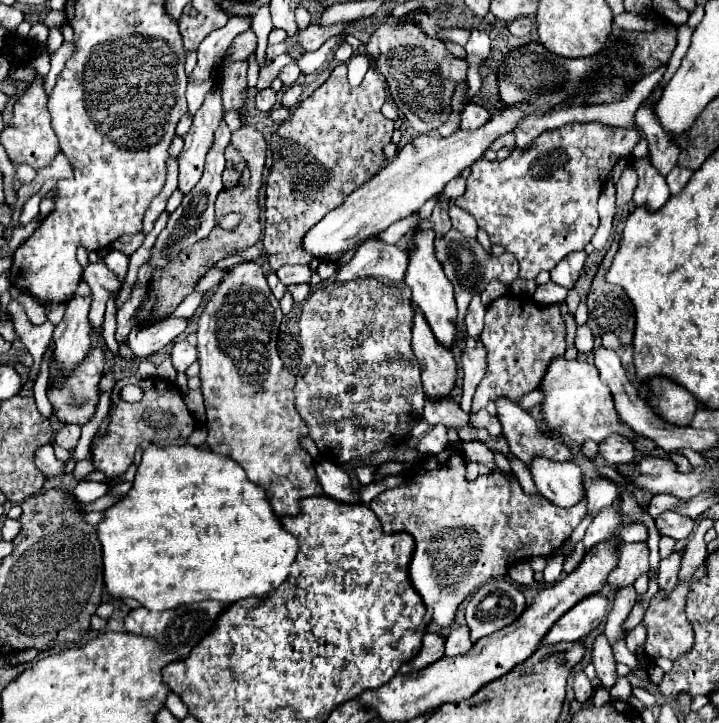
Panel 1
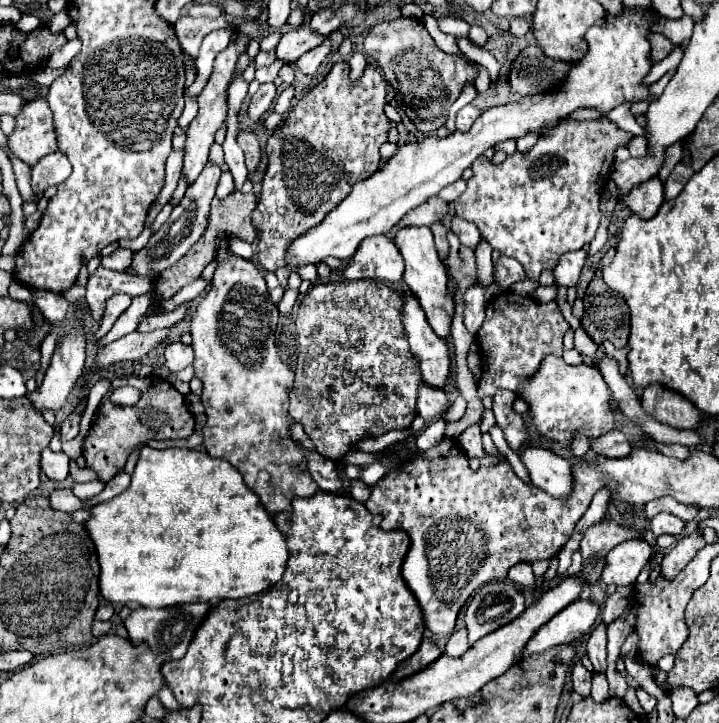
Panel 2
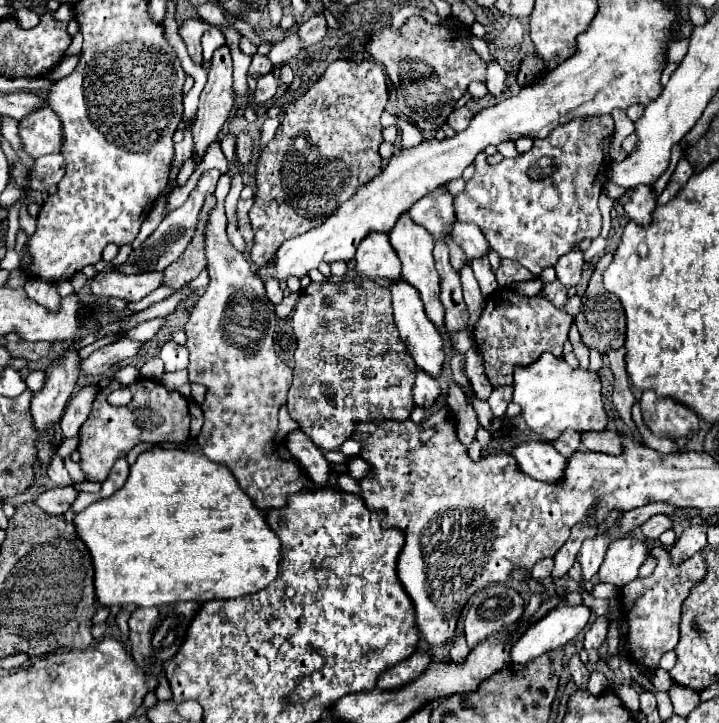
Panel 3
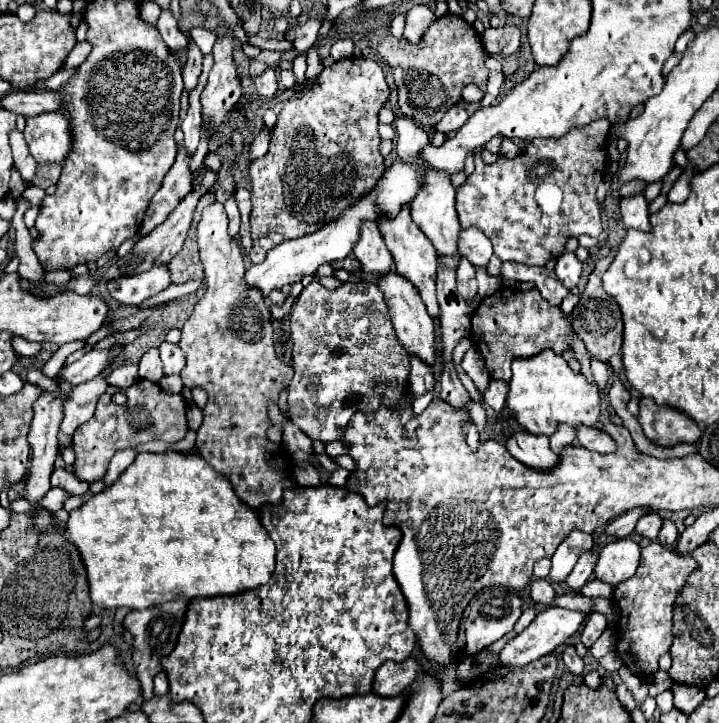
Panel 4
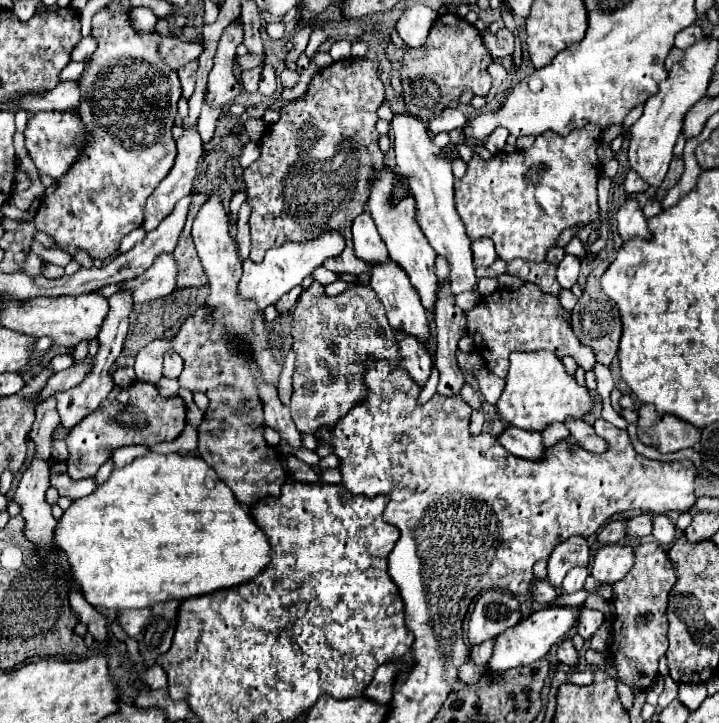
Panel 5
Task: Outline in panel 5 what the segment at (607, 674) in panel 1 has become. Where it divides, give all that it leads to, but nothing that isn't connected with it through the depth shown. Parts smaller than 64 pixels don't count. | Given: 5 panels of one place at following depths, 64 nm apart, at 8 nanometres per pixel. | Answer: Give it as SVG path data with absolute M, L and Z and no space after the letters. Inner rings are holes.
M580 606L578 608L578 634L584 640L588 640L598 630L598 626L602 624L602 620L604 620L604 614L602 612Z

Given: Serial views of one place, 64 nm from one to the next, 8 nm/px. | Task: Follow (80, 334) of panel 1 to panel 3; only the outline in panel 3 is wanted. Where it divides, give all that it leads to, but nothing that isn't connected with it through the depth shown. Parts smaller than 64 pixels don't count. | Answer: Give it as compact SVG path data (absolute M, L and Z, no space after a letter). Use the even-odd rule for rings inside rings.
M70 350L64 354L64 362L54 366L54 368L48 368L46 374L48 374L48 380L46 380L46 386L42 390L34 392L34 398L32 398L32 418L34 418L34 428L38 432L38 438L36 438L36 450L38 450L38 468L40 468L40 474L44 476L46 474L46 468L48 464L52 462L54 454L56 454L56 448L52 444L54 440L54 426L58 424L58 420L62 418L64 410L66 408L66 402L69 401L76 388L76 368L78 368L78 362L80 358L76 356L76 350Z

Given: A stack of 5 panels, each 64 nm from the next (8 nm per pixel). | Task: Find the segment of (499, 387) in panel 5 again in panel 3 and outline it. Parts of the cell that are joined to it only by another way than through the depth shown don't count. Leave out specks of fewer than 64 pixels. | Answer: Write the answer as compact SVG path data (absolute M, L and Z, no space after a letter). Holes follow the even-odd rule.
M500 386L500 388L494 388L490 398L488 398L488 404L494 412L494 416L504 416L506 412L506 406L510 404L512 400L512 386Z

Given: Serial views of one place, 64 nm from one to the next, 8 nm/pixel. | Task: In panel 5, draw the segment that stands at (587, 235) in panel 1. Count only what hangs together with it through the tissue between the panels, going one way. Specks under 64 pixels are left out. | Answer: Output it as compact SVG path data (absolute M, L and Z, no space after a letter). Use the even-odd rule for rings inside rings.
M588 124L588 128L568 136L544 132L530 148L510 154L498 152L490 160L474 154L464 178L454 182L456 210L468 236L472 240L492 238L498 256L506 262L514 258L542 262L562 230L586 224L598 214L596 182L600 162L596 148L600 132L600 128Z

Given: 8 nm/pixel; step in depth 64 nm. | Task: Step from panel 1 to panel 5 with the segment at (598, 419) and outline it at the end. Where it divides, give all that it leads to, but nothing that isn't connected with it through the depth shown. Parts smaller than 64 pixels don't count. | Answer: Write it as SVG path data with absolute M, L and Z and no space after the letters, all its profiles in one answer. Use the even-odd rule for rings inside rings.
M550 350L540 352L512 352L510 370L506 376L506 386L496 402L496 414L500 420L516 426L540 432L550 422L564 422L568 416L582 418L582 414L592 410L592 398L584 386L580 386L574 376L570 376L564 364Z

